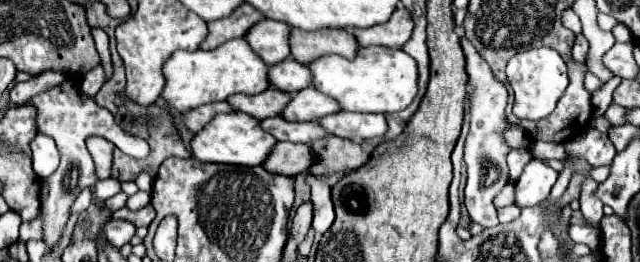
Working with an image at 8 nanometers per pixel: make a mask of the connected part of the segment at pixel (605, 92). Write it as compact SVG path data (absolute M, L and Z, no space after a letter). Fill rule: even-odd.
M612 78L608 80L600 90L592 92L592 106L594 106L594 118L598 116L604 116L606 108L612 104L612 92L616 90L616 86L620 84L620 78Z

